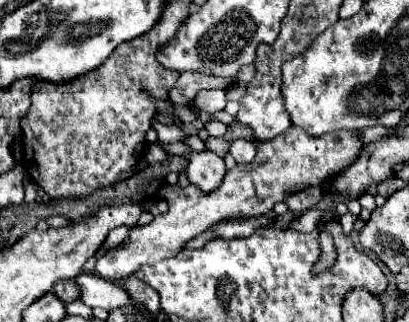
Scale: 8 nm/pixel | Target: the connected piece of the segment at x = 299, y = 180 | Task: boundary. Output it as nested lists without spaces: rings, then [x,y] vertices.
[[[293,125],[281,133],[281,137],[259,143],[257,157],[249,165],[237,165],[227,171],[223,183],[211,193],[205,193],[195,185],[187,185],[185,189],[171,185],[165,187],[159,195],[169,203],[169,211],[165,215],[153,217],[149,225],[131,229],[129,237],[119,247],[109,249],[95,263],[95,273],[103,279],[127,277],[139,271],[143,265],[155,265],[161,259],[177,255],[189,239],[197,237],[213,223],[223,219],[245,219],[271,213],[273,205],[277,201],[285,201],[285,197],[291,193],[313,185],[325,185],[329,177],[335,177],[353,165],[363,149],[365,143],[357,131],[337,131],[321,137],[309,137],[305,131]]]

